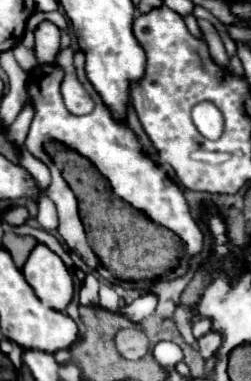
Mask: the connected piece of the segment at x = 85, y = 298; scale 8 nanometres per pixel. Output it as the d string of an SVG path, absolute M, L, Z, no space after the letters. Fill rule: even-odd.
M94 273L86 274L80 287L80 305L98 305L98 287L100 282Z

